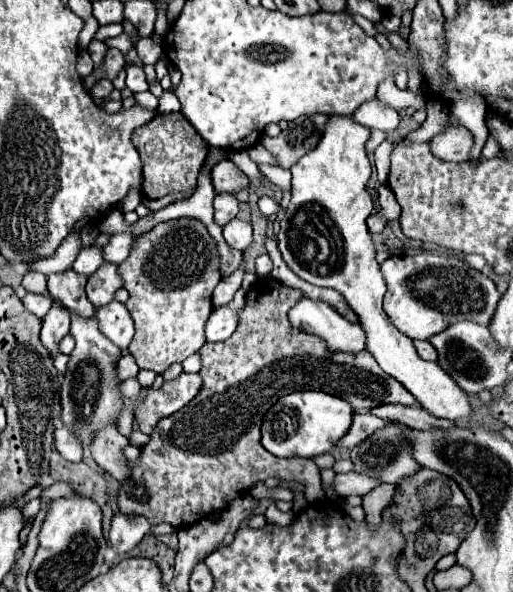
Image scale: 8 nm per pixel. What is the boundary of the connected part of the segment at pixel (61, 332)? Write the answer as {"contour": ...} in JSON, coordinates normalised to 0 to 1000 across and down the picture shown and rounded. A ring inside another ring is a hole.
{"contour":[[[111,512],[84,535],[84,552],[80,552],[80,579],[103,606],[119,596],[115,579],[131,563],[135,563],[135,529],[127,529],[127,519]]]}

